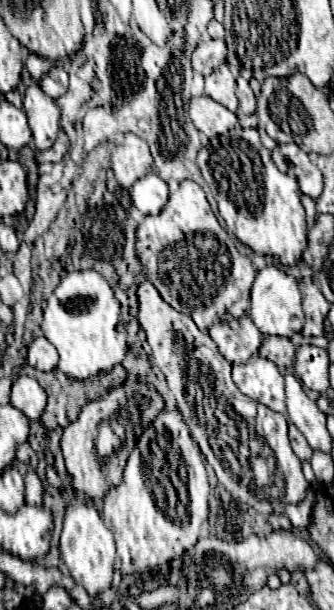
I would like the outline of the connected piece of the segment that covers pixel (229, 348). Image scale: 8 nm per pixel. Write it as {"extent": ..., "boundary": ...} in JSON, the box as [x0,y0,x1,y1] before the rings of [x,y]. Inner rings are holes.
{"extent":[210,315,262,363],"boundary":[[[248,315],[214,323],[210,337],[230,363],[244,363],[250,355],[258,353],[262,345],[262,333]]]}

